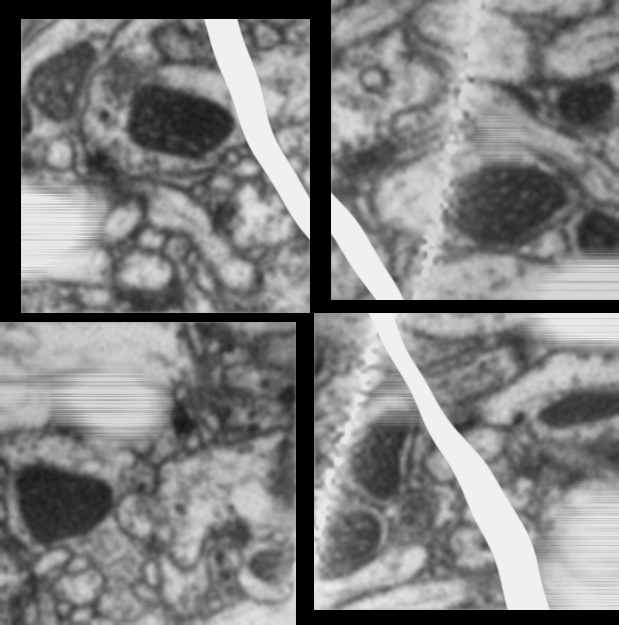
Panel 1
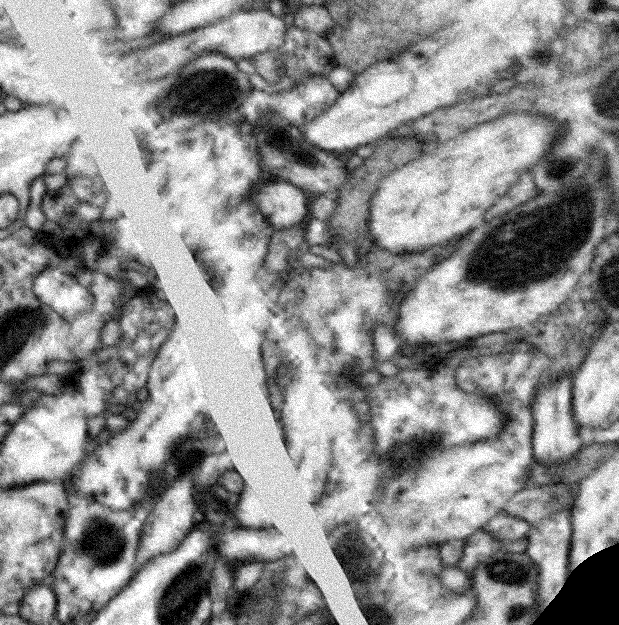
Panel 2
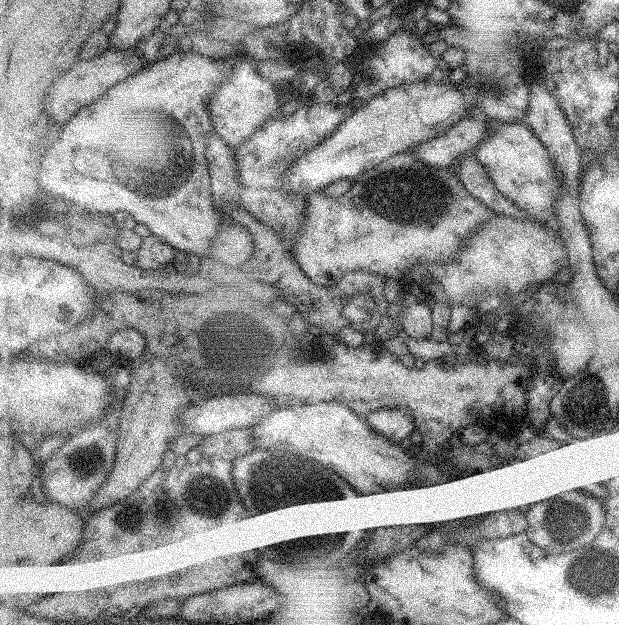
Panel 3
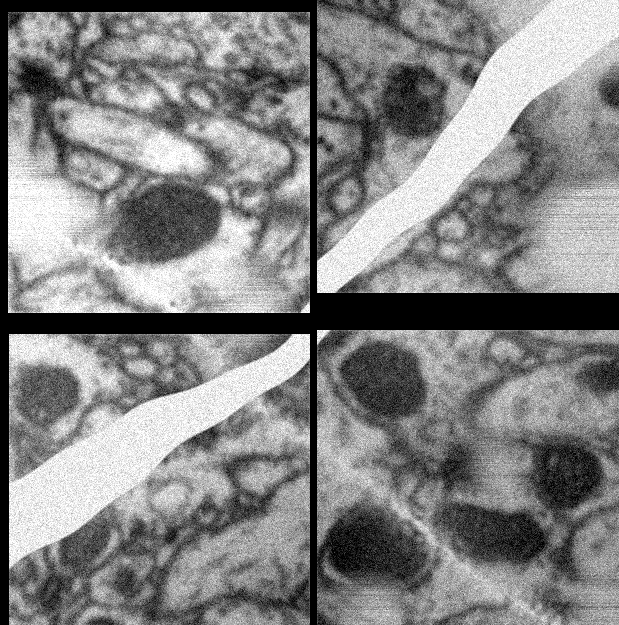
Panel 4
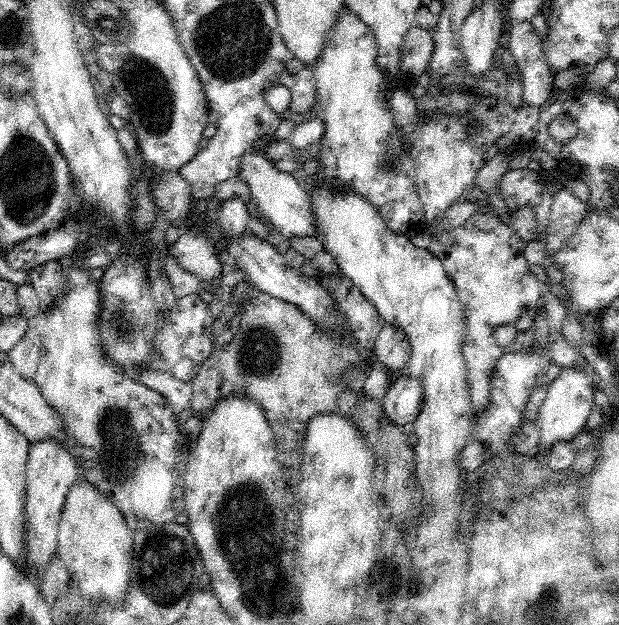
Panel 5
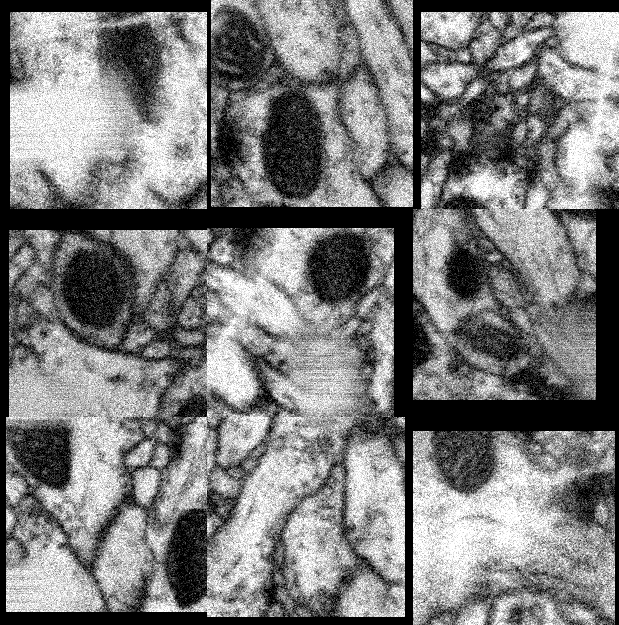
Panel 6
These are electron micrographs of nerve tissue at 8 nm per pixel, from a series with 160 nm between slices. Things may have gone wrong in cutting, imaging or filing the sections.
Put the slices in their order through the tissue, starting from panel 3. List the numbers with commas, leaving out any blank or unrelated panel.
3, 4, 6, 5, 2, 1

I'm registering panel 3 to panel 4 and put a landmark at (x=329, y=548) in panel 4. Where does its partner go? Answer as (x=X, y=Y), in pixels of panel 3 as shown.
(x=352, y=486)

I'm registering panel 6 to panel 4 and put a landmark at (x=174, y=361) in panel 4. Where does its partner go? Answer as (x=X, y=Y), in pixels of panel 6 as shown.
(x=160, y=427)

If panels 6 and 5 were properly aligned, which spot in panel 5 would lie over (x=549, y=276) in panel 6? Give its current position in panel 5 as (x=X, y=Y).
(x=65, y=97)

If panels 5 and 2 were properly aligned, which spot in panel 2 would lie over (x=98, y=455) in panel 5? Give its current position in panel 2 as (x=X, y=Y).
(x=561, y=397)

